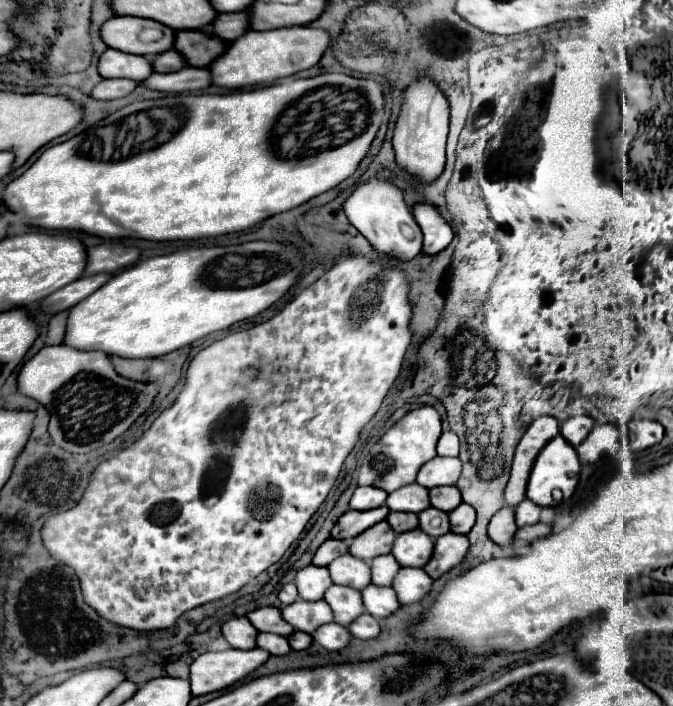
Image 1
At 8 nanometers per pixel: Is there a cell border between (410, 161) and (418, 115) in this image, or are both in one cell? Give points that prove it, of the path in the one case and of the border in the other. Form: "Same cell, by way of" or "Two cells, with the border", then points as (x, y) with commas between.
Same cell, by way of (412, 138)

